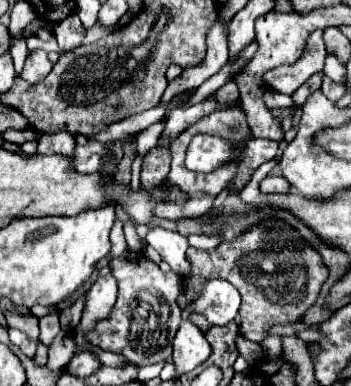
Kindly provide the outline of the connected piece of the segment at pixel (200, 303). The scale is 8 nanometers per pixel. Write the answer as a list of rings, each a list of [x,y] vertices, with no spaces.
[[[209,281],[205,285],[201,297],[197,297],[183,311],[183,319],[185,319],[185,315],[189,317],[195,311],[195,313],[203,313],[213,325],[227,325],[229,321],[233,321],[237,317],[239,303],[241,303],[239,291],[231,283]]]

